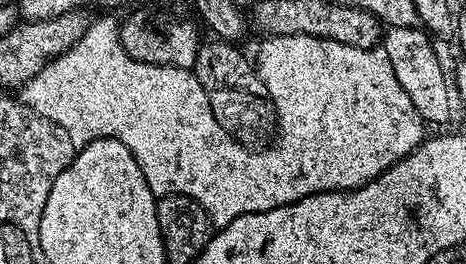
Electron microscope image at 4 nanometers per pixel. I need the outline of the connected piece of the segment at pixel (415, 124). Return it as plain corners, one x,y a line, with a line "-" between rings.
98,19
87,26
86,31
75,43
62,55
56,55
49,63
44,64
30,80
22,84
21,92
26,92
24,102
27,107
33,107
40,117
50,119
56,126
61,127
64,134
72,141
89,141
91,139
119,139
136,157
136,165
140,165
140,173
148,181
148,189
152,189
155,197
163,195
187,195
192,201
196,201
206,210
211,224
215,228
227,227
234,219
236,208
234,203
254,203
250,205
281,205
283,203
295,203
305,195
319,195
331,189
351,191
354,187
362,187
368,181
372,181
378,174
388,170
397,159
405,159
422,143
422,136
428,131
427,124
420,121
418,110
411,107
408,101
408,93
400,89
400,85
394,81
392,61
386,59
385,50
372,47
356,49
352,45
344,45
340,41
323,41
311,35
271,35
268,41
258,51
256,58
256,70
262,83
268,89
270,98
274,101
274,113
277,122
282,127
282,140
275,147
270,147
266,155
259,155
258,150
251,150
246,145
236,145
235,140
227,136
223,127
219,127
216,117
211,115
208,101
202,93
200,81
192,73
188,73
179,67
161,67
160,65
140,65
128,53
123,51
122,42
116,34
116,23
110,19

